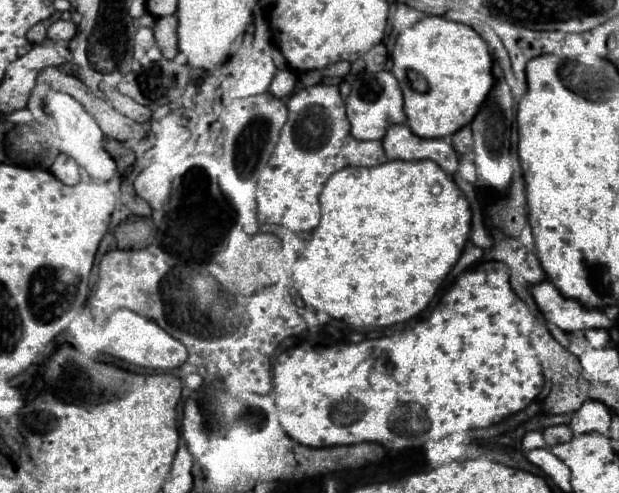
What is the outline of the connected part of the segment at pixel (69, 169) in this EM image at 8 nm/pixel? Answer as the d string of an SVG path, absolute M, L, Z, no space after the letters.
M66 154L56 156L56 160L50 166L50 172L62 184L76 184L80 180L80 166L74 162L74 158L70 158Z

